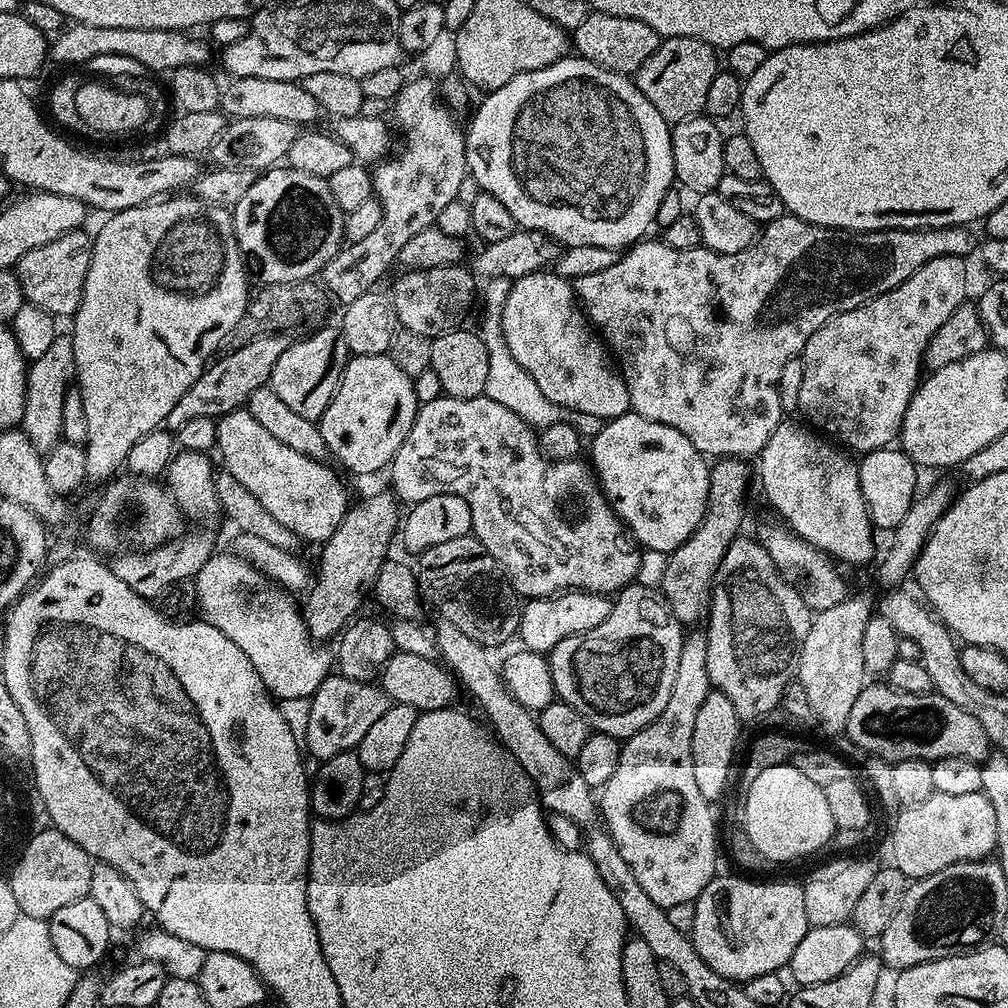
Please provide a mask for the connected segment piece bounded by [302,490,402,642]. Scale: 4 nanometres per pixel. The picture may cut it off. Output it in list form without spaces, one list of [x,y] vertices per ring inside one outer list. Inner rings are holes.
[[[391,491],[376,492],[373,496],[368,496],[365,500],[360,500],[351,505],[347,514],[342,518],[338,530],[330,534],[328,540],[323,541],[320,552],[320,569],[314,572],[314,582],[316,585],[307,589],[308,601],[302,604],[302,615],[304,624],[308,627],[308,635],[317,642],[328,642],[343,629],[344,625],[353,619],[354,613],[364,600],[364,595],[371,593],[376,586],[376,579],[380,573],[380,568],[384,561],[389,559],[388,547],[392,544],[392,539],[397,539],[398,529],[402,524],[402,508],[395,495]]]

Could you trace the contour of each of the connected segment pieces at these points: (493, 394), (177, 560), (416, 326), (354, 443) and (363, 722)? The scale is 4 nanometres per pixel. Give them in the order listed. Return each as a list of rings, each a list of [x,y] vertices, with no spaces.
[[[496,276],[485,281],[482,286],[480,298],[484,300],[484,310],[478,327],[480,340],[486,346],[489,361],[489,373],[486,374],[484,393],[492,401],[499,402],[507,409],[514,411],[524,421],[535,429],[561,423],[566,416],[565,409],[550,401],[546,394],[539,389],[538,384],[530,374],[519,366],[517,360],[510,354],[506,346],[505,335],[502,334],[502,307],[505,306],[506,296],[510,292],[512,281],[504,276]]]
[[[185,531],[179,538],[156,548],[147,550],[129,550],[113,555],[110,567],[130,590],[142,597],[156,598],[166,586],[179,580],[192,580],[202,570],[202,566],[214,555],[212,536],[208,532]]]
[[[460,264],[448,265],[446,269],[433,269],[429,275],[419,269],[406,270],[402,274],[390,292],[396,321],[401,327],[428,339],[459,327],[478,294],[477,279],[466,266]]]
[[[387,354],[352,356],[340,375],[340,385],[330,406],[326,406],[318,421],[329,457],[341,469],[349,468],[360,476],[383,468],[385,471],[396,457],[398,446],[406,442],[406,434],[410,434],[410,426],[414,426],[417,407],[412,377],[402,374]]]
[[[323,680],[306,704],[308,721],[304,724],[302,744],[307,755],[312,755],[316,762],[323,762],[334,758],[334,754],[353,751],[362,742],[366,730],[370,730],[370,726],[374,726],[374,722],[386,714],[389,703],[383,688],[367,680]]]

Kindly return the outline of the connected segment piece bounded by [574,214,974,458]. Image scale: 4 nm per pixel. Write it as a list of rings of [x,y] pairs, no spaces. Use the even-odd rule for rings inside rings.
[[[785,214],[763,225],[762,231],[757,235],[753,244],[738,254],[718,254],[703,246],[690,250],[674,250],[666,246],[663,239],[641,239],[631,245],[621,255],[620,260],[614,262],[614,266],[602,270],[599,274],[586,274],[578,278],[574,281],[574,287],[576,299],[580,307],[584,309],[584,315],[588,317],[593,329],[604,341],[626,382],[631,411],[636,412],[642,418],[650,418],[650,422],[662,422],[666,426],[674,426],[678,434],[686,434],[686,438],[694,442],[694,446],[705,458],[725,456],[756,458],[766,446],[770,434],[774,434],[774,430],[782,422],[778,386],[776,385],[778,374],[782,374],[782,366],[786,366],[786,362],[797,359],[803,353],[810,334],[814,334],[814,330],[821,328],[830,318],[846,310],[854,310],[878,298],[878,294],[886,294],[894,290],[894,286],[902,286],[902,282],[906,282],[910,274],[926,266],[926,262],[934,262],[934,258],[971,257],[971,252],[972,255],[974,252],[974,244],[972,248],[972,236],[968,232],[971,231],[967,227],[958,224],[945,228],[887,228],[881,232],[846,232],[842,228],[814,226],[794,215]]]

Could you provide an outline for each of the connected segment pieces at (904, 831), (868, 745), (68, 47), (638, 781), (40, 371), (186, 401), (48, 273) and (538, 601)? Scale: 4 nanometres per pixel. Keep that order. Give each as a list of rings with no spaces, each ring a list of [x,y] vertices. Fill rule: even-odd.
[[[983,791],[974,794],[935,792],[922,806],[903,809],[894,821],[891,863],[912,882],[938,874],[938,870],[946,870],[951,864],[989,859],[996,852],[998,826],[994,806]]]
[[[872,682],[865,683],[861,693],[858,694],[858,698],[854,701],[854,706],[850,709],[849,720],[845,724],[844,732],[846,736],[849,736],[854,743],[860,748],[865,748],[865,753],[873,756],[878,756],[881,759],[889,762],[895,762],[898,760],[941,760],[949,756],[950,758],[970,758],[977,762],[983,762],[988,759],[990,755],[990,741],[986,730],[982,730],[982,725],[978,723],[978,718],[974,718],[974,714],[966,714],[966,710],[961,710],[959,706],[954,706],[954,702],[946,702],[946,698],[936,695],[935,691],[927,692],[926,694],[906,694],[900,692],[896,688],[893,688],[891,684],[887,682],[881,682],[881,684],[872,684]]]
[[[69,23],[55,33],[50,40],[50,56],[60,64],[88,64],[99,56],[121,56],[133,60],[152,72],[170,74],[176,68],[187,64],[207,65],[209,45],[200,40],[191,40],[187,31],[171,32],[153,28],[123,28],[122,26],[90,26],[89,24]]]
[[[689,631],[685,635],[684,645],[678,654],[678,670],[674,670],[674,690],[670,690],[670,702],[666,702],[662,714],[658,714],[658,718],[654,718],[654,722],[650,722],[642,730],[638,730],[623,741],[618,758],[618,770],[614,770],[610,782],[606,782],[598,792],[598,812],[602,817],[603,827],[607,828],[608,833],[614,838],[614,842],[618,846],[622,858],[626,858],[630,870],[634,870],[634,878],[638,878],[638,886],[642,886],[642,890],[646,890],[646,894],[650,894],[650,898],[654,898],[654,902],[658,902],[658,906],[662,906],[666,910],[679,904],[693,903],[718,872],[718,868],[716,868],[716,820],[712,817],[713,805],[706,798],[702,798],[702,790],[698,790],[698,782],[694,779],[694,758],[692,757],[694,718],[698,718],[698,709],[702,707],[702,702],[706,702],[709,692],[713,691],[710,674],[706,670],[708,637],[703,631],[691,632]]]
[[[58,334],[43,356],[31,361],[29,365],[20,428],[41,454],[46,454],[61,439],[62,402],[75,379],[75,373],[73,344],[71,337],[66,334]]]
[[[284,334],[256,336],[240,348],[225,351],[224,357],[221,355],[213,359],[205,367],[198,382],[194,382],[194,386],[190,386],[190,390],[186,390],[178,402],[174,402],[174,410],[170,410],[166,421],[167,427],[175,430],[194,418],[219,418],[233,412],[235,408],[244,408],[250,394],[271,381],[274,362],[282,358],[282,350],[286,350],[289,343],[289,337]]]
[[[77,230],[62,234],[60,238],[46,242],[46,246],[38,246],[27,252],[14,266],[25,301],[34,307],[40,307],[55,318],[75,317],[82,302],[86,274],[90,270],[92,242],[91,235],[87,236],[84,230]]]
[[[569,590],[558,592],[555,596],[537,596],[529,599],[528,604],[519,609],[520,627],[518,629],[518,640],[523,647],[530,652],[543,652],[545,654],[554,650],[562,638],[570,638],[599,626],[606,622],[606,614],[610,614],[612,600],[607,595],[599,592],[581,592]]]

